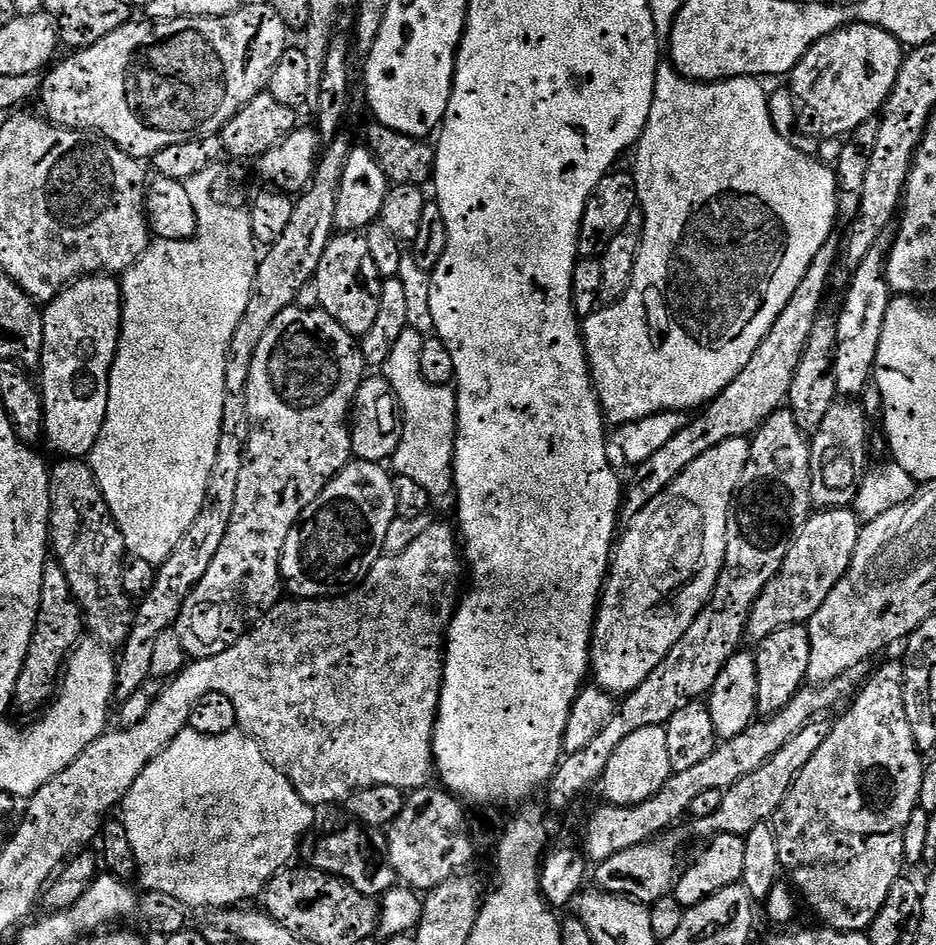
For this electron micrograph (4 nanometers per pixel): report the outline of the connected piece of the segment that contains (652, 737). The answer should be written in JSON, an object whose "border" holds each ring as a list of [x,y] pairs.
{"border":[[[663,727],[634,728],[621,736],[619,742],[607,753],[602,769],[602,775],[598,780],[598,787],[604,791],[603,798],[609,805],[635,805],[655,796],[662,784],[666,783],[674,772],[674,764],[666,757],[664,749]]]}

